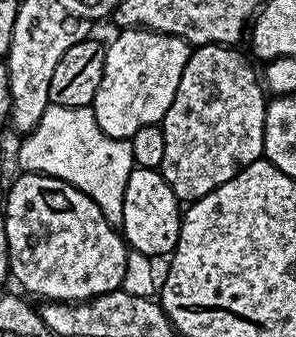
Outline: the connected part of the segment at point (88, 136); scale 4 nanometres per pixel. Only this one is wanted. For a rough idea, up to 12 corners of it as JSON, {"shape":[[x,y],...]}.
{"shape":[[90,106],[46,107],[23,171],[72,184],[115,228],[136,169]]}

